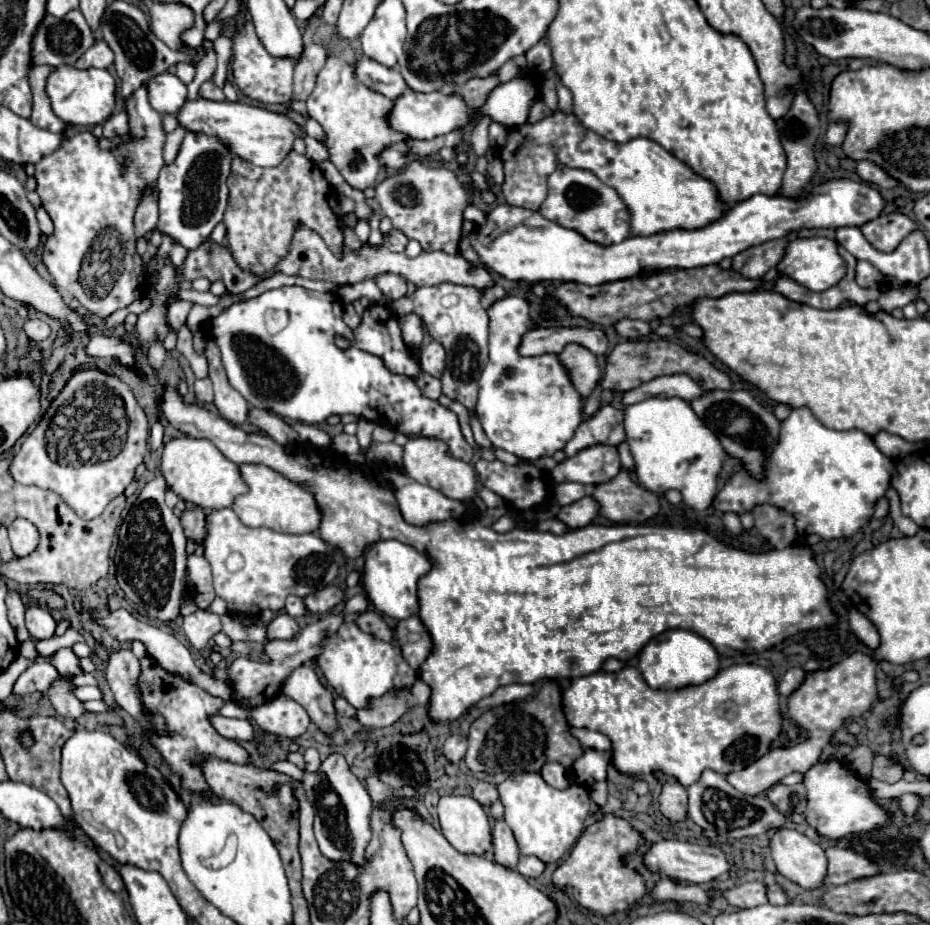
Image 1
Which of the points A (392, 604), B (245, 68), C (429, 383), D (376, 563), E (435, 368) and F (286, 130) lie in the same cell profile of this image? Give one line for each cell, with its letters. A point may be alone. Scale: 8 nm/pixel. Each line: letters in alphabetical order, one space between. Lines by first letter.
A D
B
C
E
F

